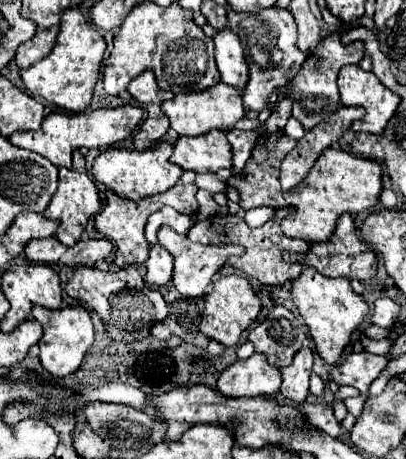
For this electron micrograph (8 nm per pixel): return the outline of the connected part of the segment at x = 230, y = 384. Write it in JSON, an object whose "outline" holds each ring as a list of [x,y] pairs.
{"outline":[[[254,353],[250,359],[226,367],[216,389],[226,397],[276,397],[280,383],[280,369],[270,365],[266,355]]]}

